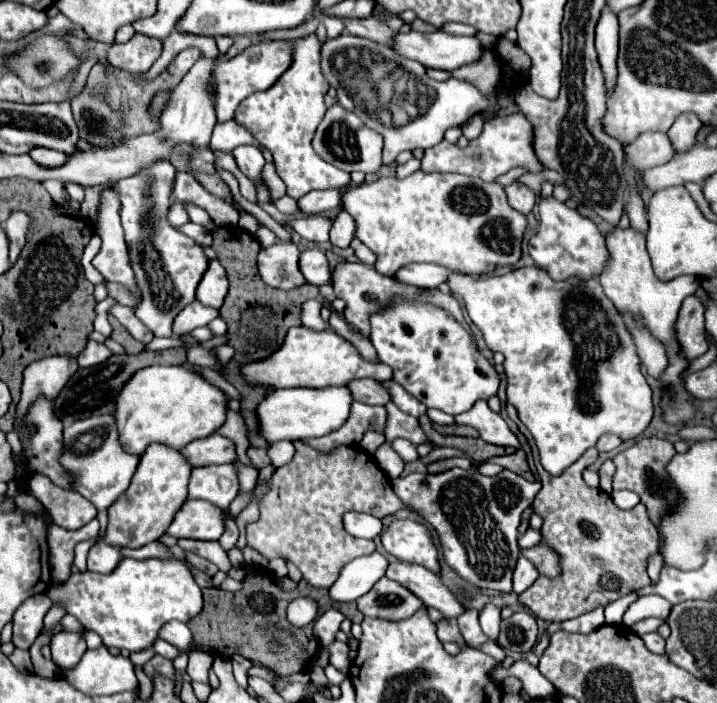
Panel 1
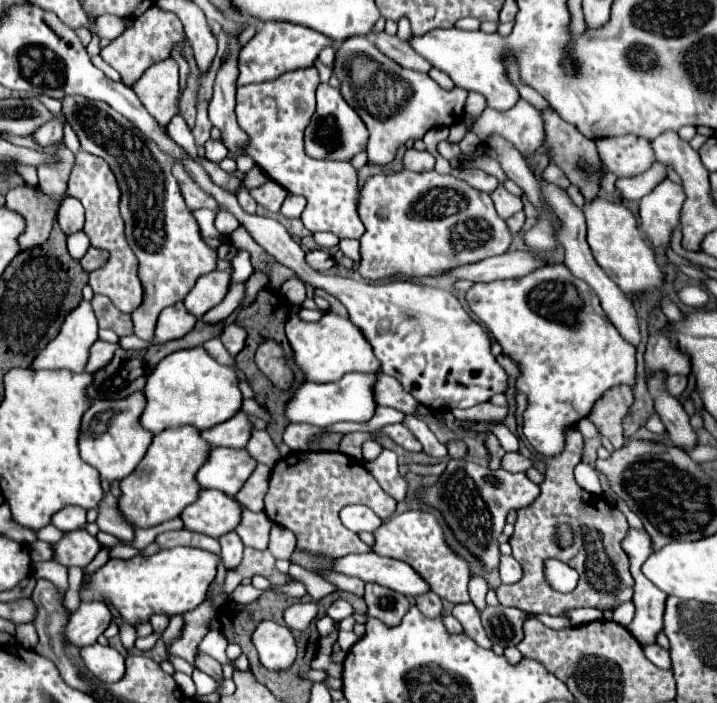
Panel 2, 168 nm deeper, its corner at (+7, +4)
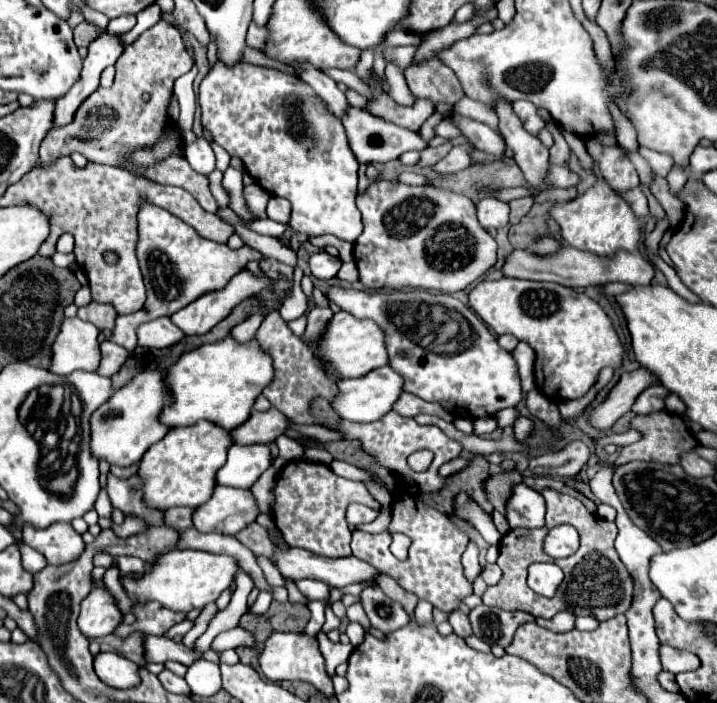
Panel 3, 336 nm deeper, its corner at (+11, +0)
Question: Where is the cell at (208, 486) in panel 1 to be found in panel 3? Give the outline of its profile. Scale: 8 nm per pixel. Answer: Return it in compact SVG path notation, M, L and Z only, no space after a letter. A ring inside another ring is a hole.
M267 444L229 448L229 456L223 468L217 472L217 484L249 490L257 478L271 466L271 454Z

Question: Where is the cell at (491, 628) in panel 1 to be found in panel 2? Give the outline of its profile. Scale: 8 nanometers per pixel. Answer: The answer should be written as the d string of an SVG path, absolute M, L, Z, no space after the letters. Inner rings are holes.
M473 574L469 578L469 596L471 596L471 602L477 606L477 610L485 608L485 594L487 594L487 582L483 574Z

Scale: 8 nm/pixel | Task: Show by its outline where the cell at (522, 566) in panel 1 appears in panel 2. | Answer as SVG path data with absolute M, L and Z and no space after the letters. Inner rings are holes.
M501 556L499 558L499 576L503 584L513 584L521 580L521 566L513 556Z

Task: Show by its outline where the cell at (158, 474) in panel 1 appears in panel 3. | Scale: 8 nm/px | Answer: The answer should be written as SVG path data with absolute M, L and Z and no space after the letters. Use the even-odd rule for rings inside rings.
M201 420L193 426L171 428L143 454L139 462L137 476L143 488L143 502L161 512L167 512L175 506L201 506L209 500L215 488L215 472L225 464L229 446L229 432L207 420Z

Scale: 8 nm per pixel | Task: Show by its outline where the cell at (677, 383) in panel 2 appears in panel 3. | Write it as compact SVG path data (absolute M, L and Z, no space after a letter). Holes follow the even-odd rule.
M651 386L647 388L635 402L633 412L637 414L651 414L651 412L661 412L665 410L665 398L667 398L669 390L665 390L665 386Z

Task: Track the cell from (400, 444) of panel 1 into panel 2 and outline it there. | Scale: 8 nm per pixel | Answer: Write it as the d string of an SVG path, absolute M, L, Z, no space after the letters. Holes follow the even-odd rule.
M383 450L383 454L379 454L373 462L365 462L365 470L369 470L369 474L375 476L379 486L397 502L407 496L407 480L399 476L397 456L393 450Z

